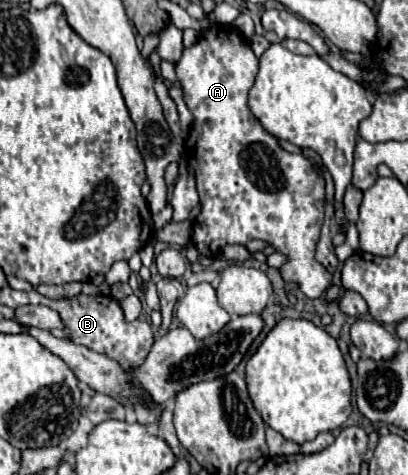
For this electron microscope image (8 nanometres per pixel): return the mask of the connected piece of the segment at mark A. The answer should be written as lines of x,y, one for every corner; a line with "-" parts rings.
218,23
214,27
210,27
204,35
200,35
198,43
184,49
180,61
176,63
176,77
178,81
182,83
182,89
184,89
184,101
190,109
190,113
194,115
194,125
192,125
192,131
188,135
188,141
186,141
186,155
190,155
190,165
196,173
196,183
198,183
198,195
200,195
200,203
202,203
202,213
198,215
196,223
194,223
194,245
198,249
200,255
216,255
222,247
226,245
244,245
246,241
250,239
262,239
266,243
270,243
278,253
286,255
286,263
280,267
280,275
286,283
296,283
298,289
308,297
308,299
320,299
326,289
332,285
332,275
326,271
324,265
320,265
314,257
314,251
316,251
316,243
318,243
318,237
320,237
320,229
322,229
322,223
324,223
324,179
316,173
314,165
302,155
302,153
288,153
284,151
280,145
278,145
278,139
274,135
270,135
262,125
260,121
252,115
252,111
248,109
248,91
252,89
252,83
256,79
256,73
258,73
258,59
256,55
252,53
250,45
246,43
246,39
234,29
234,27
218,27

